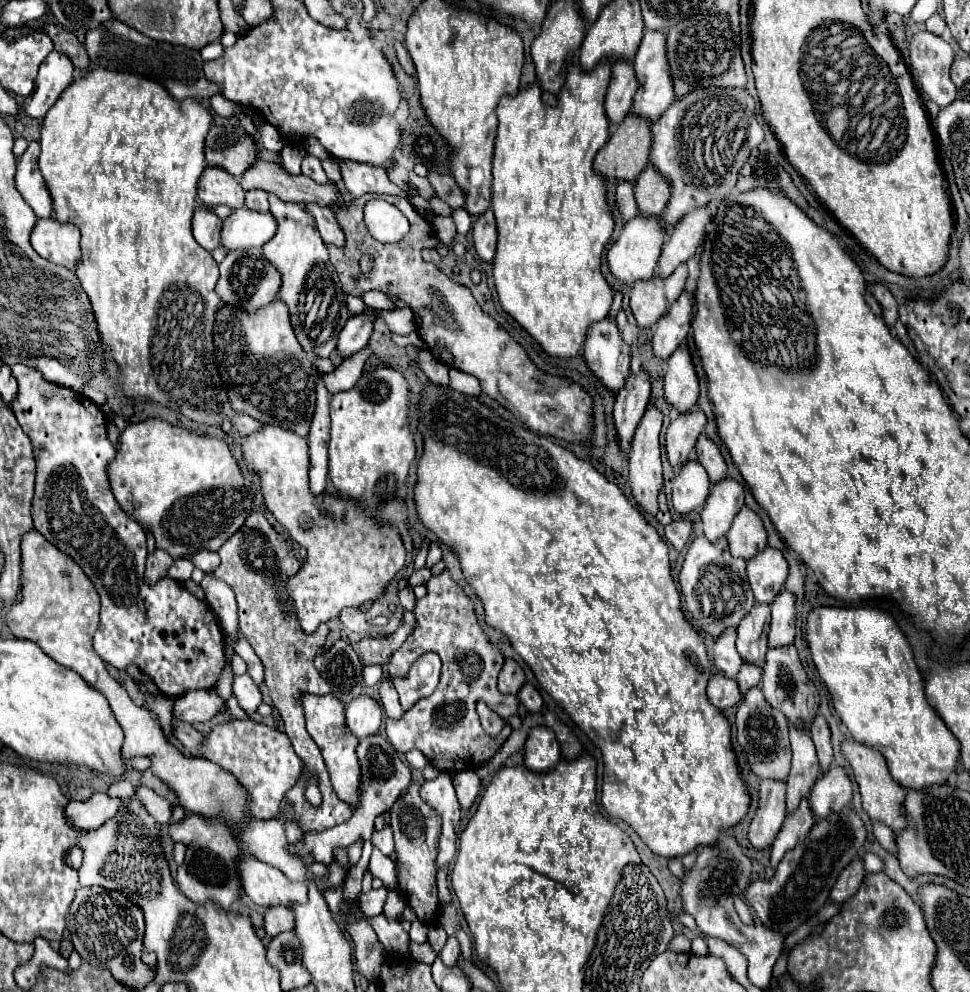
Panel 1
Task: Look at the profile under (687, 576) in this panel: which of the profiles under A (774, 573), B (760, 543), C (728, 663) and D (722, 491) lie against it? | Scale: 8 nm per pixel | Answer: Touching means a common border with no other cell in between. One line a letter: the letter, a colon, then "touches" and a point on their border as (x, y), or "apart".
A: touches (749, 584)
B: touches (731, 552)
C: touches (724, 632)
D: touches (709, 540)

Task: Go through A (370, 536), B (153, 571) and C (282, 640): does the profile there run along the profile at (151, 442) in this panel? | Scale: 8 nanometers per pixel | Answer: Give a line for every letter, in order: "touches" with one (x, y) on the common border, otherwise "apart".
A: touches (262, 502)
B: touches (168, 554)
C: touches (238, 527)

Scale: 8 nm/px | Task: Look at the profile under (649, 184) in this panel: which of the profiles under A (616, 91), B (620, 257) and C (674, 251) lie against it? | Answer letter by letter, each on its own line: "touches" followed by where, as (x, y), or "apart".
A: apart
B: touches (648, 216)
C: apart

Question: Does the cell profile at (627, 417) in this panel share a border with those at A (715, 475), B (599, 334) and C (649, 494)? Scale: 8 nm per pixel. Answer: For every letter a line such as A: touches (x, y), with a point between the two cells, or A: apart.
A: apart
B: touches (625, 383)
C: touches (635, 431)

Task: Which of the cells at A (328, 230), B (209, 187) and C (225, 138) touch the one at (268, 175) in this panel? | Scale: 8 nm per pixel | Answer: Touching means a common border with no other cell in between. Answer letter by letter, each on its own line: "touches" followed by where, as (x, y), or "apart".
A: touches (317, 203)
B: touches (240, 185)
C: touches (246, 166)

